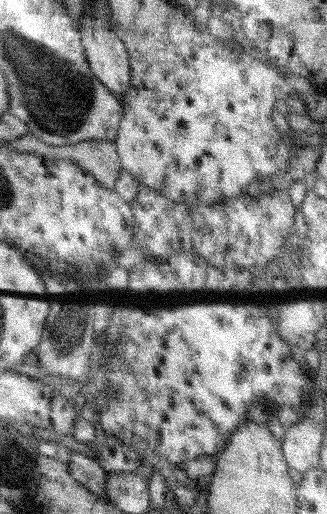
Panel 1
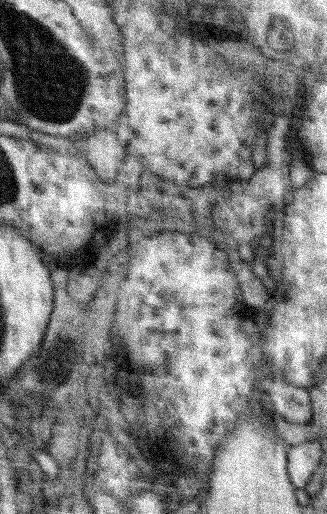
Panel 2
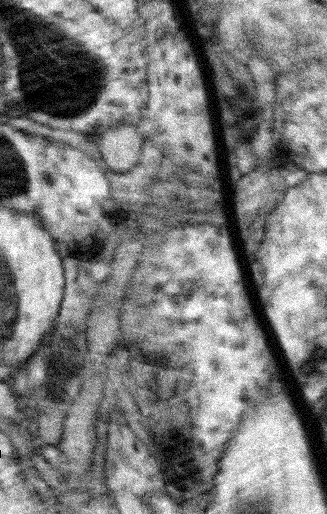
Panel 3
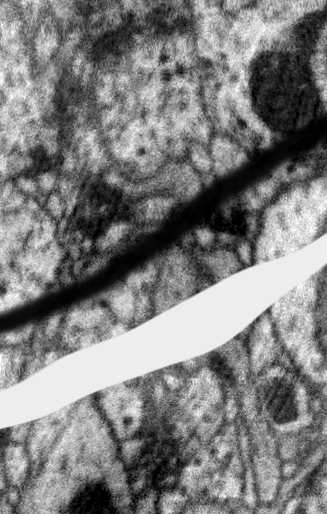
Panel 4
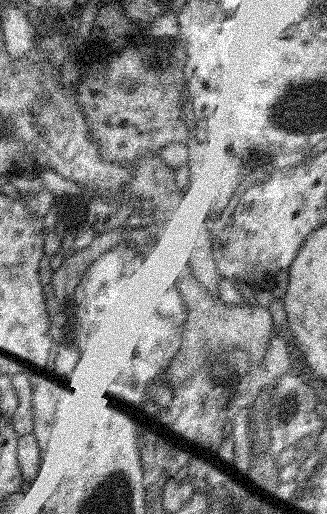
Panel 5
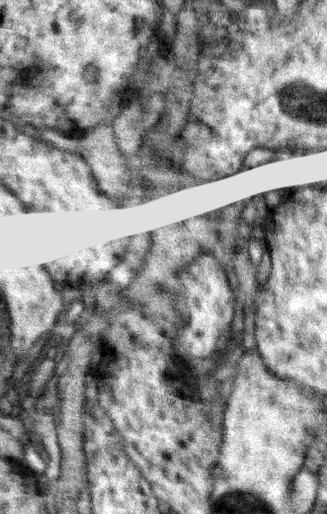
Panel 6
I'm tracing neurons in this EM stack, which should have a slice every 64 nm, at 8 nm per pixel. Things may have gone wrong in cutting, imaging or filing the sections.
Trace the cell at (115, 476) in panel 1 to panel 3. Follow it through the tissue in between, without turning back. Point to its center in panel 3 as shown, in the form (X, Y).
(165, 511)

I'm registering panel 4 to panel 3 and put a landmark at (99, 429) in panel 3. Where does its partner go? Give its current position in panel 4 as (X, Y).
(246, 442)

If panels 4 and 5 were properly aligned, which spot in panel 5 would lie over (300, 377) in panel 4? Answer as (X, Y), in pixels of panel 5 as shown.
(310, 379)

